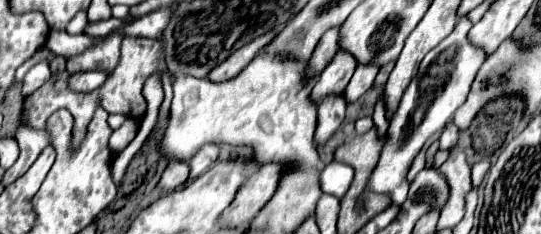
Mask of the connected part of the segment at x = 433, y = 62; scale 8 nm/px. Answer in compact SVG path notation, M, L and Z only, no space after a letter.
M462 17L456 29L422 59L416 77L404 91L404 97L390 121L388 141L382 149L376 169L372 171L368 189L372 189L374 193L388 193L392 197L392 203L396 205L402 205L408 197L406 175L414 157L428 143L428 139L454 117L454 111L466 101L470 85L486 59L484 49L468 41L470 27L472 23L466 17Z

